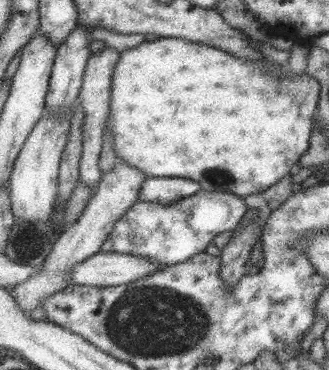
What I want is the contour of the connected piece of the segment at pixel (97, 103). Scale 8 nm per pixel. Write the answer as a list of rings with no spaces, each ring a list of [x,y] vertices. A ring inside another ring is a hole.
[[[106,45],[103,46],[103,50],[91,53],[87,57],[82,76],[82,85],[78,92],[77,102],[80,103],[83,113],[83,138],[81,158],[78,166],[78,181],[83,182],[88,187],[95,188],[102,176],[98,169],[98,158],[102,147],[104,123],[108,118],[111,75],[119,55],[113,48],[108,48]]]

